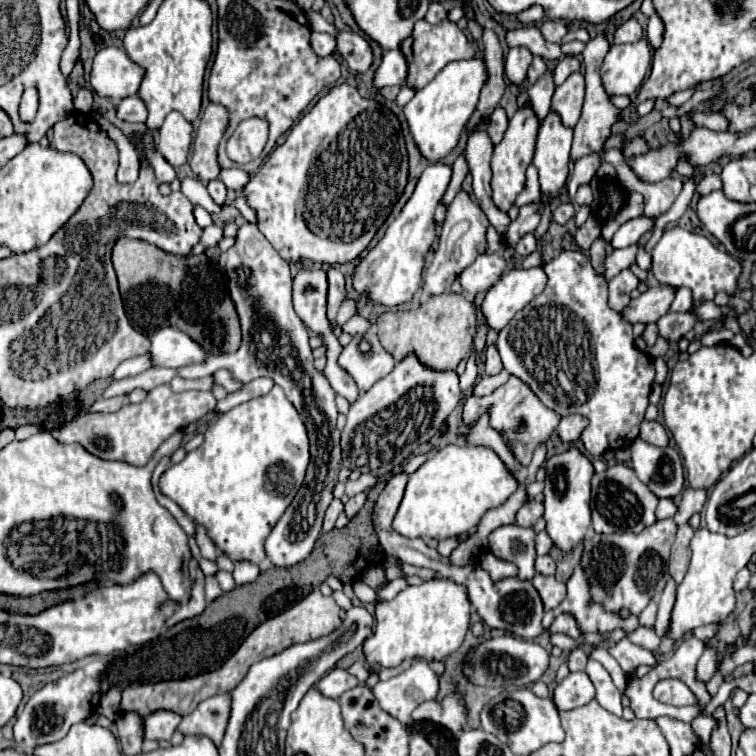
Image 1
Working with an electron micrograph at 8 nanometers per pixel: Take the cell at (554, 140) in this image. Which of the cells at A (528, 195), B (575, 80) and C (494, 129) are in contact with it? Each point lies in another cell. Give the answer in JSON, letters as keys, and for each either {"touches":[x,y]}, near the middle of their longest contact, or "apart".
{"A":{"touches":[538,177]},"B":{"touches":[561,119]},"C":"apart"}

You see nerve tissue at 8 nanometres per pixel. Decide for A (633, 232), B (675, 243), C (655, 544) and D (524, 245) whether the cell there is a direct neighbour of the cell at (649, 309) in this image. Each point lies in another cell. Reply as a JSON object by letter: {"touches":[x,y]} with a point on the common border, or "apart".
{"A":"apart","B":{"touches":[666,285]},"C":"apart","D":"apart"}

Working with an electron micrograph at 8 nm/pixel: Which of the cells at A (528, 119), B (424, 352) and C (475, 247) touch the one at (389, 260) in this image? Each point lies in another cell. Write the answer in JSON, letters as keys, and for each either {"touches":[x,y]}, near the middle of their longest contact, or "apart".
{"A":"apart","B":{"touches":[394,307]},"C":{"touches":[422,276]}}

